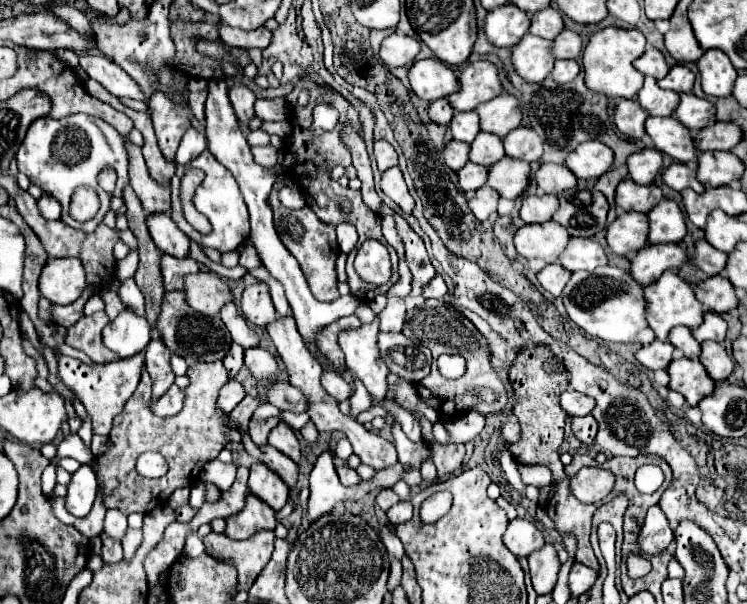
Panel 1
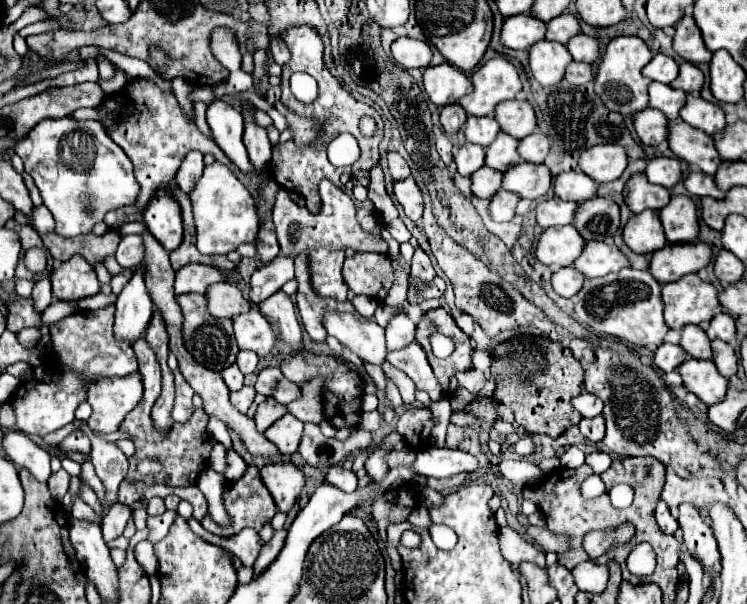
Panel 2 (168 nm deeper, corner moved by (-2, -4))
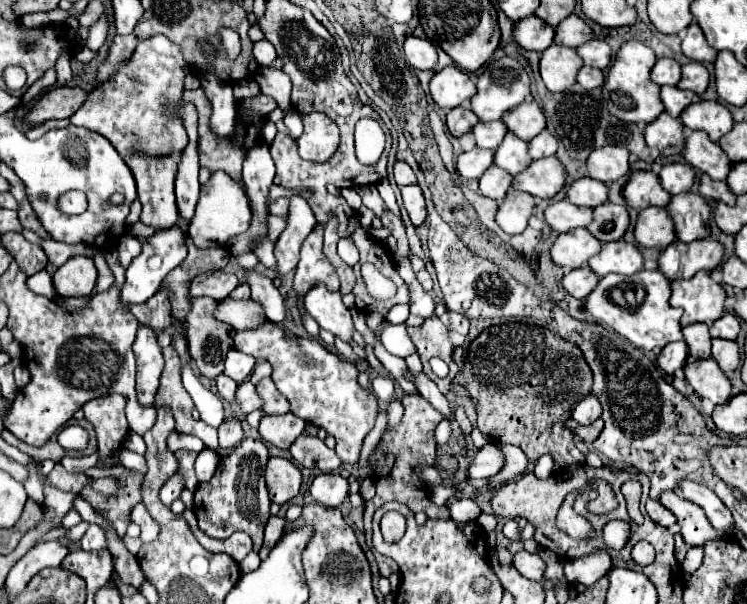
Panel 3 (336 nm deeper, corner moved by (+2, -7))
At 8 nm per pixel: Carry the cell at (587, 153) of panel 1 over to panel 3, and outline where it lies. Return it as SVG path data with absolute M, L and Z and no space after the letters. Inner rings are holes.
M605 145L591 151L587 159L587 175L611 183L629 171L629 151L623 145Z

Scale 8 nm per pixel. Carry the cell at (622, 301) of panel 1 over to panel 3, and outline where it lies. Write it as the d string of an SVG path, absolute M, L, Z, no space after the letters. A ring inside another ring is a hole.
M639 271L629 277L607 275L599 281L593 293L585 297L585 311L593 317L595 323L607 325L629 339L635 347L651 351L657 347L661 349L671 341L683 339L679 325L683 311L669 305L669 295L669 279L665 279L659 271Z

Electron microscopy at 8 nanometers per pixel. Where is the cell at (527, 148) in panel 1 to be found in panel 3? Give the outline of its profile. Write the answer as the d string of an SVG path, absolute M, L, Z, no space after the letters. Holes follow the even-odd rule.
M541 131L537 137L533 137L529 141L529 155L531 159L543 159L543 157L551 157L557 151L557 139L549 133L549 131Z

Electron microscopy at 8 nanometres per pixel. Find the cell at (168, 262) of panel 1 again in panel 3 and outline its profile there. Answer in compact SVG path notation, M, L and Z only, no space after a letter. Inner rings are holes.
M215 271L215 273L201 273L199 277L195 277L189 285L189 293L191 297L199 297L199 295L207 295L213 297L215 301L225 299L235 287L239 285L237 277L233 273L225 273L225 271Z

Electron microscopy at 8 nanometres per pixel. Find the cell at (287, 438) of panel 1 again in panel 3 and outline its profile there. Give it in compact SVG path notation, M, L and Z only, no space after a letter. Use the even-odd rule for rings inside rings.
M293 413L285 415L265 415L259 425L259 435L263 441L279 447L289 449L291 443L305 431L305 421L295 417Z

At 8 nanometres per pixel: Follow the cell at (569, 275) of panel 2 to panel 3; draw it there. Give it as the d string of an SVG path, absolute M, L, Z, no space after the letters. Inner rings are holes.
M581 267L581 269L573 269L573 271L567 271L561 279L563 283L563 289L573 295L575 299L585 299L597 285L597 277L593 275L591 269L587 267Z

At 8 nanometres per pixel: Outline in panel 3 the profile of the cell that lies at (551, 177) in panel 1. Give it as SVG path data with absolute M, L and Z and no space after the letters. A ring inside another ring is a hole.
M581 177L577 181L573 181L567 191L565 197L575 203L575 205L583 205L583 207L597 207L601 203L607 201L607 185L601 181L595 181L591 177Z

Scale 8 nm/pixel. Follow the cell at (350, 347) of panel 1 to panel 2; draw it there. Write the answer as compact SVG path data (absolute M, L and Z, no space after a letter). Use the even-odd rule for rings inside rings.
M327 312L323 316L325 330L347 346L365 362L381 366L386 359L385 330L374 321L360 322L348 312Z

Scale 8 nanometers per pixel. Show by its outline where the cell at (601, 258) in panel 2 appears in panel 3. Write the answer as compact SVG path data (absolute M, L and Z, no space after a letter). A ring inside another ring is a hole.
M621 239L621 241L605 243L603 249L595 257L591 257L591 261L587 261L587 267L591 267L591 271L597 277L603 277L607 273L631 275L641 271L643 257L635 243L625 243Z

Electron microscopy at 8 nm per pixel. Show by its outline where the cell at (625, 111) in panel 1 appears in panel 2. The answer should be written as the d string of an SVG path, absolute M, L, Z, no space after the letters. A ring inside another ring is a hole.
M645 108L645 110L637 112L637 116L635 116L637 136L647 146L659 146L661 142L665 142L667 126L669 126L669 120L665 118L665 114L661 110L655 110L655 108Z

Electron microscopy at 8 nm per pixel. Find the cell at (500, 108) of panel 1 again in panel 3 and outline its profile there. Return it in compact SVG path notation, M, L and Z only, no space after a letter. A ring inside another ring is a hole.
M523 103L515 109L509 109L501 121L507 125L511 133L521 137L523 141L531 141L537 133L545 129L545 115L537 103Z

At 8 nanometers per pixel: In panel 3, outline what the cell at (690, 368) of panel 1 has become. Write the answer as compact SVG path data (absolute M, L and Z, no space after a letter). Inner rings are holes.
M715 359L691 361L683 367L683 373L699 397L713 401L715 405L725 403L731 397L731 383Z

